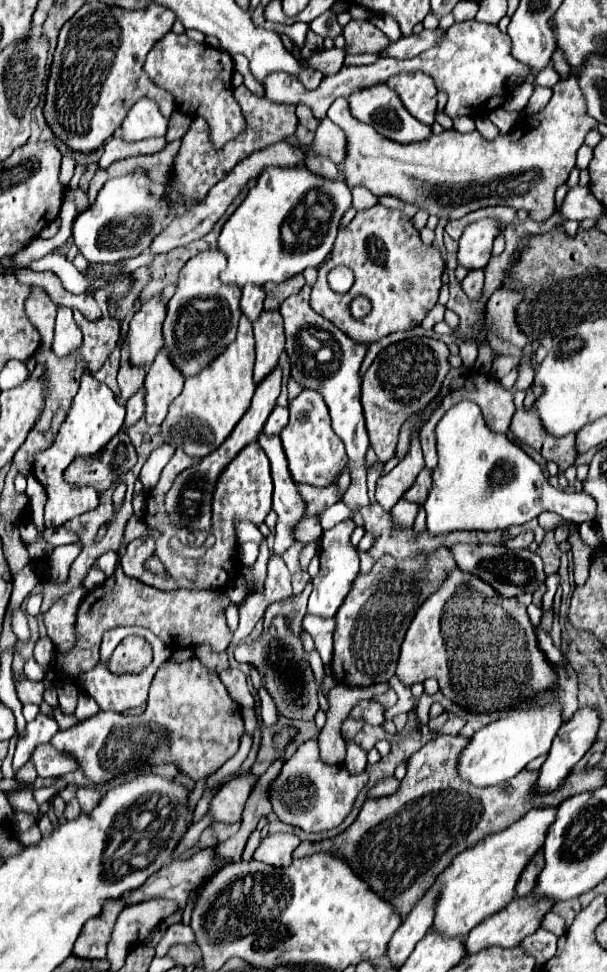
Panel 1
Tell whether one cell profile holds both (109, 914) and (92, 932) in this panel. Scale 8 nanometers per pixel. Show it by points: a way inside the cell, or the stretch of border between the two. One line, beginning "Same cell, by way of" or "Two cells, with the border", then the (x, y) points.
Same cell, by way of (105, 927)

